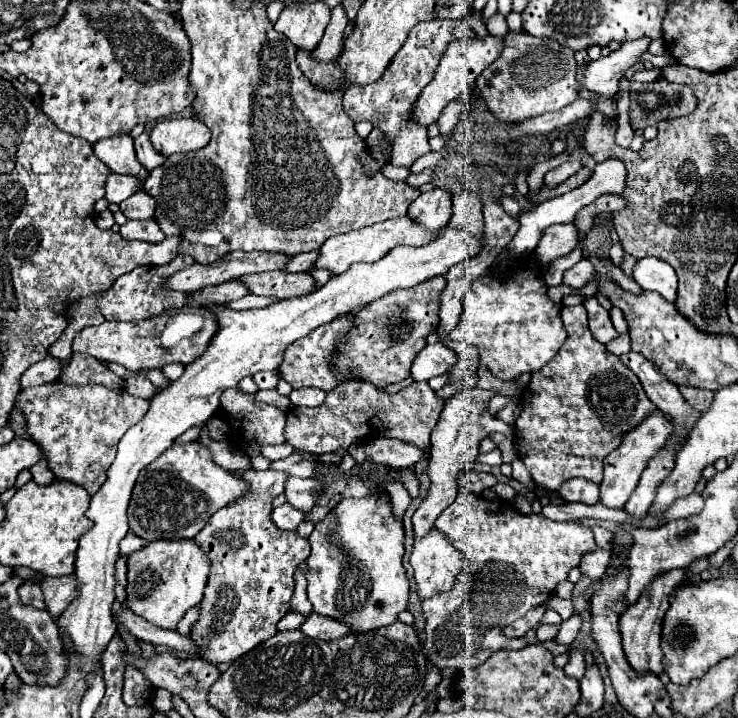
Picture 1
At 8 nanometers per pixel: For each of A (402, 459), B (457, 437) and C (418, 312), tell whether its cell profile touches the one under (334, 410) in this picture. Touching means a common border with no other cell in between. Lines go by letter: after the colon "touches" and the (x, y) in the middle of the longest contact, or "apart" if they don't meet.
A: touches (400, 439)
B: touches (435, 423)
C: touches (369, 382)

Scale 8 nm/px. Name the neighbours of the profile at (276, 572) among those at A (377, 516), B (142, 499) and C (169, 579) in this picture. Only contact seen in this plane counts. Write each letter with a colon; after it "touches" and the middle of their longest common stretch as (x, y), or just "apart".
A: touches (310, 549)
B: touches (226, 504)
C: touches (209, 569)

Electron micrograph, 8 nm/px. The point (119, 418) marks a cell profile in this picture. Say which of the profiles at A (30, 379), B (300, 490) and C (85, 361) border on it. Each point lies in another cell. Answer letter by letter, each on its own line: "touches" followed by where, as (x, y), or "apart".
A: touches (40, 384)
B: apart
C: touches (90, 383)

